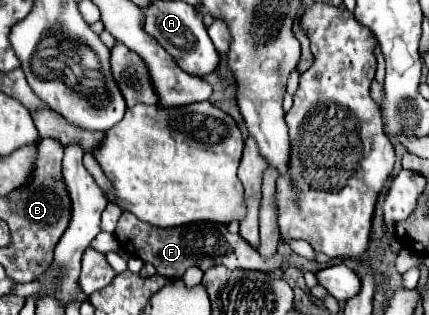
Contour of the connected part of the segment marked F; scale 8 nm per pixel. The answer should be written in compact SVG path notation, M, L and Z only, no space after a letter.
M123 213L115 237L119 245L133 257L143 259L145 263L151 263L159 275L177 279L185 273L189 267L199 267L201 271L207 271L215 265L223 265L227 269L253 269L253 271L275 271L281 267L283 257L277 253L275 261L263 261L259 257L257 249L251 249L239 233L231 233L225 223L189 223L183 227L173 227L173 229L159 229L151 227L143 221L139 221L131 213Z

